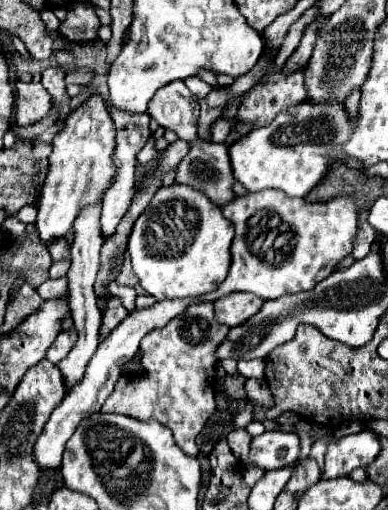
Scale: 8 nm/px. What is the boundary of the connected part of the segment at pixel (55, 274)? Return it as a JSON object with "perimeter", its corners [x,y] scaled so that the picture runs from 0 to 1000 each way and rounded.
{"perimeter":[[[155,508],[155,512],[139,512],[134,524],[129,524],[129,543],[134,547],[149,547],[149,543],[165,543],[180,527],[180,512],[175,508]]]}

